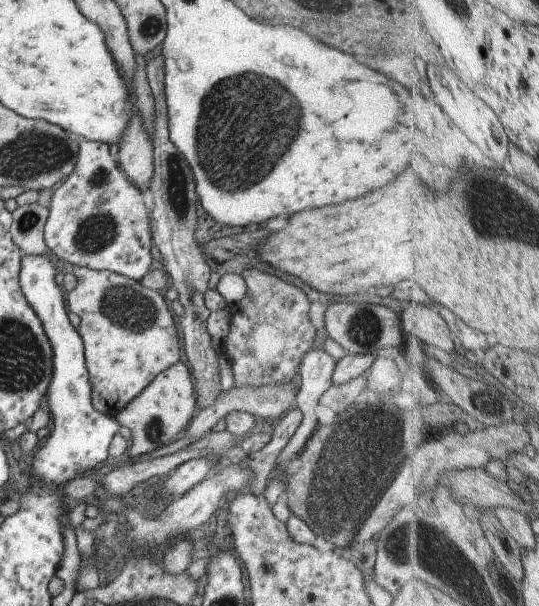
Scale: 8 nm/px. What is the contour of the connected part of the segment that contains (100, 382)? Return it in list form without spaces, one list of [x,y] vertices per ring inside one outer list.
[[[86,267],[73,268],[75,285],[66,294],[66,306],[80,319],[76,328],[83,344],[83,359],[87,370],[87,381],[91,386],[92,408],[103,415],[114,418],[148,383],[162,370],[172,366],[180,356],[178,335],[169,309],[162,294],[142,286],[138,281],[108,271],[97,271]]]

